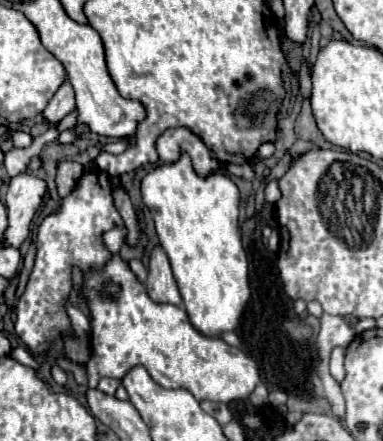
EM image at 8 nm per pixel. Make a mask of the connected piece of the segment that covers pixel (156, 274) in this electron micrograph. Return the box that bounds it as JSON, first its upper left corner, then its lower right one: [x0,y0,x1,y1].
[146,246,182,306]

